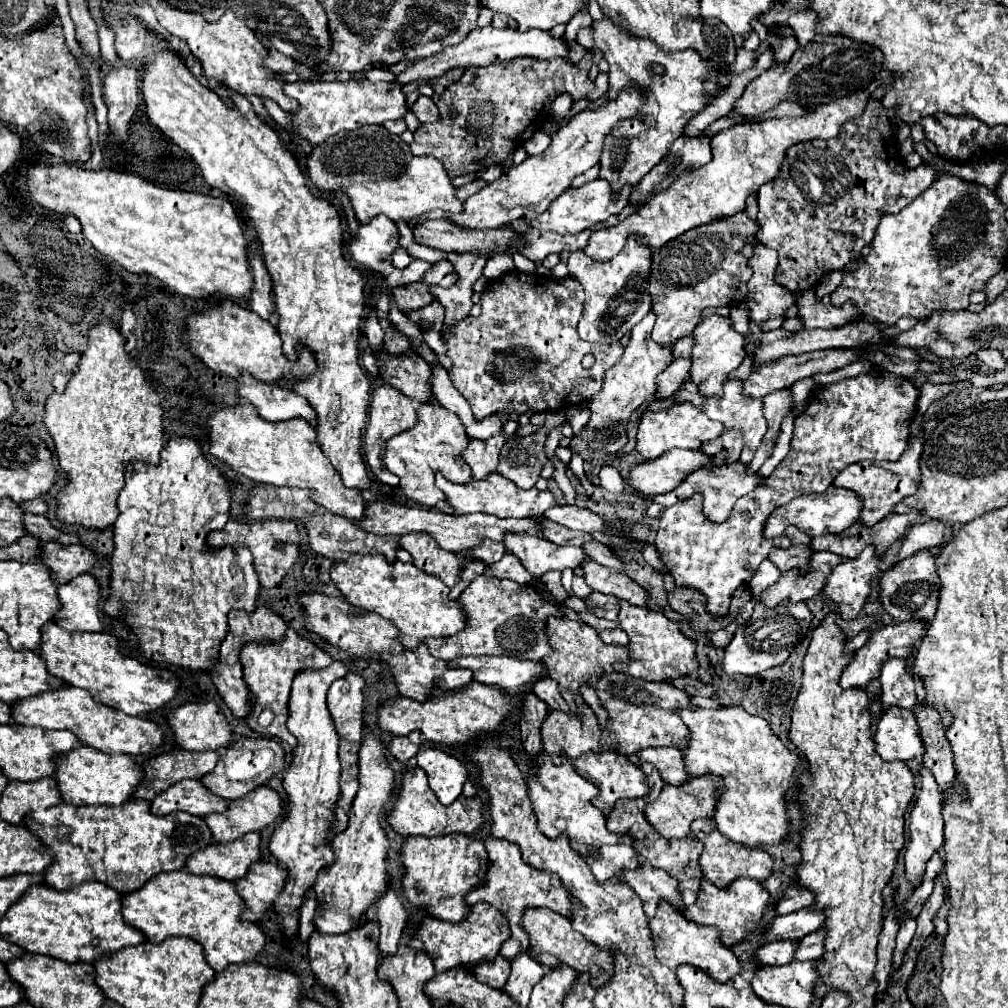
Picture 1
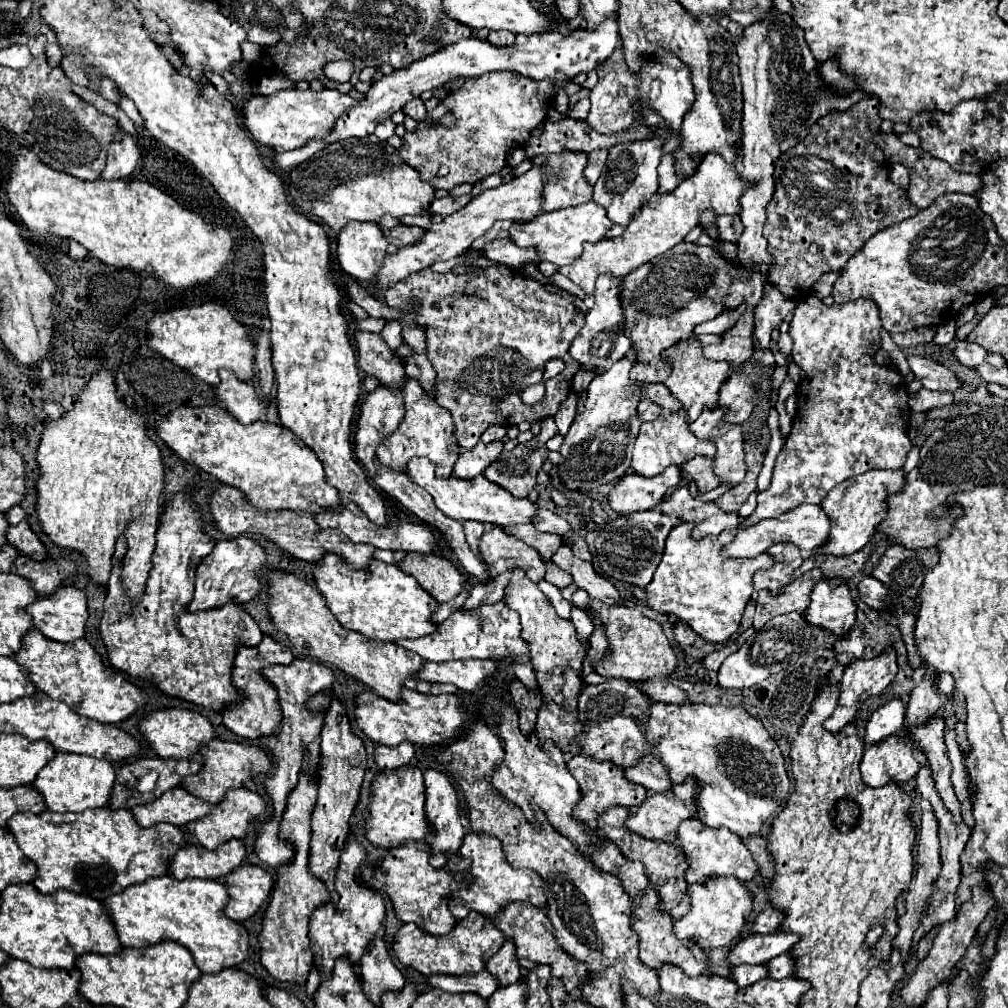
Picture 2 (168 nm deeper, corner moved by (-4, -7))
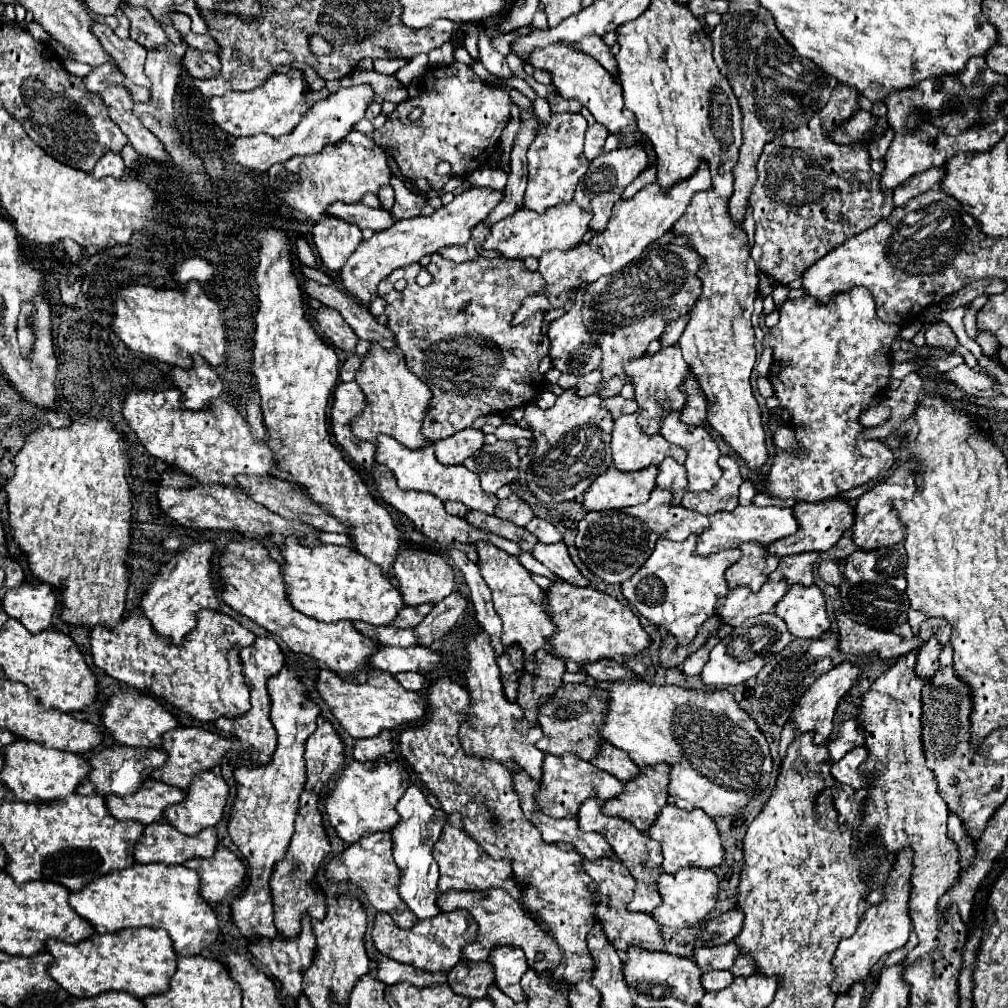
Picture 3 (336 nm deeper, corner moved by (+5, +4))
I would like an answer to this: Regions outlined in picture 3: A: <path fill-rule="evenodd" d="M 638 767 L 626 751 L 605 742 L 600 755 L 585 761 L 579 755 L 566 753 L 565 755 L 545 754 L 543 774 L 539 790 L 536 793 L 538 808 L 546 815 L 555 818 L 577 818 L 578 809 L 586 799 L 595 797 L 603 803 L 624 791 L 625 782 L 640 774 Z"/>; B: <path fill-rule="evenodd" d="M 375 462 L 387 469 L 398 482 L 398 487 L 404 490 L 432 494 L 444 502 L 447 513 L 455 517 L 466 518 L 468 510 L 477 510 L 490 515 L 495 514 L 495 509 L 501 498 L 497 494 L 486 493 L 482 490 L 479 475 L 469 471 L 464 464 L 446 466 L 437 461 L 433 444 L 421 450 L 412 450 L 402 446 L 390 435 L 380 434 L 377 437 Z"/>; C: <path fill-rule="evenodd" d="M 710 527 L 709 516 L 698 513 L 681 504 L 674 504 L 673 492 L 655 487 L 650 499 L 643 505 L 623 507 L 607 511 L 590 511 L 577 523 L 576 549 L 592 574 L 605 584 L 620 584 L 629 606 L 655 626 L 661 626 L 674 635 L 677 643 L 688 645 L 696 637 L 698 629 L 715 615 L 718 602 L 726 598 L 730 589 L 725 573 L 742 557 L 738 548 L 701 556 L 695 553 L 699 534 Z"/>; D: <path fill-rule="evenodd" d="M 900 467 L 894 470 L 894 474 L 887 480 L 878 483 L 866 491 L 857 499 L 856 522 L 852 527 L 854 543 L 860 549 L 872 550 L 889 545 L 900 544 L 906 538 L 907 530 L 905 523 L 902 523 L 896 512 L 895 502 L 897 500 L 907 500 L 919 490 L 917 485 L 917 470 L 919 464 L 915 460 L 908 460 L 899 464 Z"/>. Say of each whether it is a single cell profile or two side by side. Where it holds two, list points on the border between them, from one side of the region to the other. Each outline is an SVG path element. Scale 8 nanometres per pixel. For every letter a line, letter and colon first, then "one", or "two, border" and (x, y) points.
A: two, border (590, 762), (607, 771), (624, 782)
B: two, border (444, 502), (446, 500), (459, 501), (468, 509)
C: two, border (698, 534), (691, 533), (679, 541), (661, 536), (641, 566), (620, 584)
D: one

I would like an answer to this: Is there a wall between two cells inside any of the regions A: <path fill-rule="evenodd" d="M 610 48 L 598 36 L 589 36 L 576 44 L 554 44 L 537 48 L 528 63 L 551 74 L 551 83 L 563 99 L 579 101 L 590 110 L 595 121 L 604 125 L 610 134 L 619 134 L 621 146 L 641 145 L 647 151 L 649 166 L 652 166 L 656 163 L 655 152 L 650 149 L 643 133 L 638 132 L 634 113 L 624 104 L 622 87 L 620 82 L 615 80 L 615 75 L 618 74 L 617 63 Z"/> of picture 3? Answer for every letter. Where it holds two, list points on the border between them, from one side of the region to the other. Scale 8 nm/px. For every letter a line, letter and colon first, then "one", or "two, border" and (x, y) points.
A: two, border (572, 46), (593, 56), (614, 76)

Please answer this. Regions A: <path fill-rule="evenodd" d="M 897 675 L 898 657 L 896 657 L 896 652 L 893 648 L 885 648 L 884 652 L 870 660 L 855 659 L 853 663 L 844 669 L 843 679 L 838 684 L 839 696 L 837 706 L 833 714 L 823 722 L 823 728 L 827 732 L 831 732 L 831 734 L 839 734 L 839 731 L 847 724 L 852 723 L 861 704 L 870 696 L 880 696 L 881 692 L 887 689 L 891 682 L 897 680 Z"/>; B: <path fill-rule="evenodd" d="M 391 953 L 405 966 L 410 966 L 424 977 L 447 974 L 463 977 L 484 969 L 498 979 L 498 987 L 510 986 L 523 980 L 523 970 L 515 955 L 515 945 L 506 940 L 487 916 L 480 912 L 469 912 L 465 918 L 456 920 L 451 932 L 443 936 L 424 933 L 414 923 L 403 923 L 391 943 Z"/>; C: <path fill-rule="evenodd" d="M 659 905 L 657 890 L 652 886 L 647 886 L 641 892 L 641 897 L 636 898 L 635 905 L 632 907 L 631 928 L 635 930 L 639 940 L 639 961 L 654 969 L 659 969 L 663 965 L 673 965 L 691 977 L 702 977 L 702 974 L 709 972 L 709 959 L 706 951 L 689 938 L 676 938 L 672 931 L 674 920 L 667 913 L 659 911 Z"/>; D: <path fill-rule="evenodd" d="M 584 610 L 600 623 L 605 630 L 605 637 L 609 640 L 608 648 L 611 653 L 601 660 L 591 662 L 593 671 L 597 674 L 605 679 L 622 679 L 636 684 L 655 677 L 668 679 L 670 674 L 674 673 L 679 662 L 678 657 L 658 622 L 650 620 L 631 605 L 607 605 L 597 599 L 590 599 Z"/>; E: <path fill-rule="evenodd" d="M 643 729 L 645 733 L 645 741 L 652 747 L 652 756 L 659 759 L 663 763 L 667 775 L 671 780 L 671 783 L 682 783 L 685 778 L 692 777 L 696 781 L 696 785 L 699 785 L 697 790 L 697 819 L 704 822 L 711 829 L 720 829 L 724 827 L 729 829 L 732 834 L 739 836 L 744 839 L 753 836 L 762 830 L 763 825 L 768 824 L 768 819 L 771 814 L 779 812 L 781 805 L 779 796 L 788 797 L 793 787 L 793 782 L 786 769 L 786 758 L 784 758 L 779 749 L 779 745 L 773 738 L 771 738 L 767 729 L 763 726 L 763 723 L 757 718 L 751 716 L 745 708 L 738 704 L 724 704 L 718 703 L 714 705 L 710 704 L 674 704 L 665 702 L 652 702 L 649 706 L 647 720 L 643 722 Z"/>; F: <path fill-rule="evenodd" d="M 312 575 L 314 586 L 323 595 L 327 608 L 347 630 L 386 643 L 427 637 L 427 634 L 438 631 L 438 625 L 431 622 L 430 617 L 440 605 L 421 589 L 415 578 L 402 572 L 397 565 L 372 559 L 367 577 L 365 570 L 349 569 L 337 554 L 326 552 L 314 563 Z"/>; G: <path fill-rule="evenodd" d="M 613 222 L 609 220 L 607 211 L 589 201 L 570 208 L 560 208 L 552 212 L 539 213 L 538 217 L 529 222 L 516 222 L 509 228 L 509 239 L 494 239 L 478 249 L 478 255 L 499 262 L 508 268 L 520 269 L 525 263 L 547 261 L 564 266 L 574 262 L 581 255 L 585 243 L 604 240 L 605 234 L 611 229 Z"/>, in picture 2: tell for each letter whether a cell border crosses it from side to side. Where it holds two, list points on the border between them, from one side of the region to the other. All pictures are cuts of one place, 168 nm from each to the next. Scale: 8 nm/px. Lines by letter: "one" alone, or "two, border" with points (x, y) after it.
A: one
B: two, border (506, 940), (485, 963), (485, 968)
C: one
D: one
E: one
F: one
G: two, border (508, 239), (521, 247), (530, 246), (536, 252), (539, 261)

